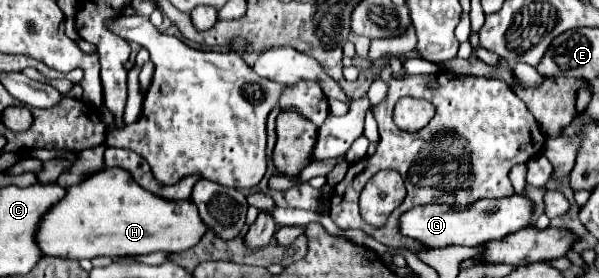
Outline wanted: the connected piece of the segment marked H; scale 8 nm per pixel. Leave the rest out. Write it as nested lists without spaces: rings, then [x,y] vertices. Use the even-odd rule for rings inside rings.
[[[105,169],[67,187],[65,197],[41,217],[35,239],[47,257],[93,259],[107,255],[113,259],[153,251],[179,253],[193,247],[203,233],[205,225],[189,199],[161,199],[139,187],[125,169]]]

